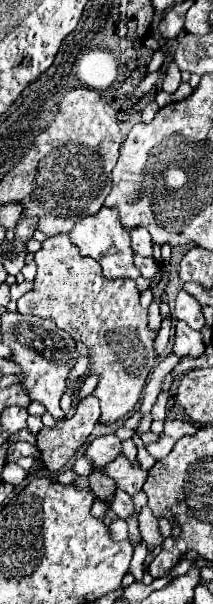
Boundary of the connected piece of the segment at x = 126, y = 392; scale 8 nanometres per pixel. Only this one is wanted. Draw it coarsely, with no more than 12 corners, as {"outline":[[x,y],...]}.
{"outline":[[69,234],[35,252],[21,314],[89,352],[101,420],[135,410],[157,364],[135,280]]}

